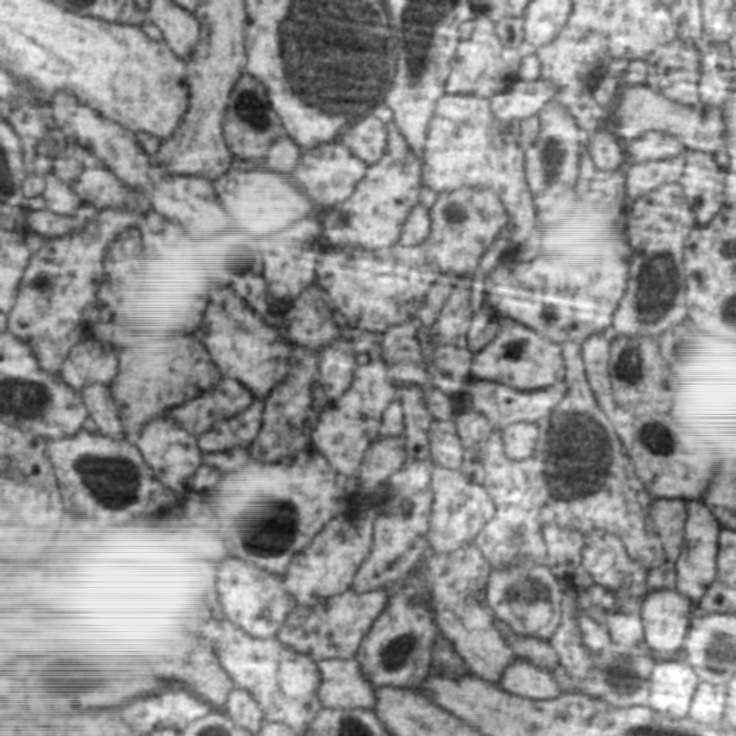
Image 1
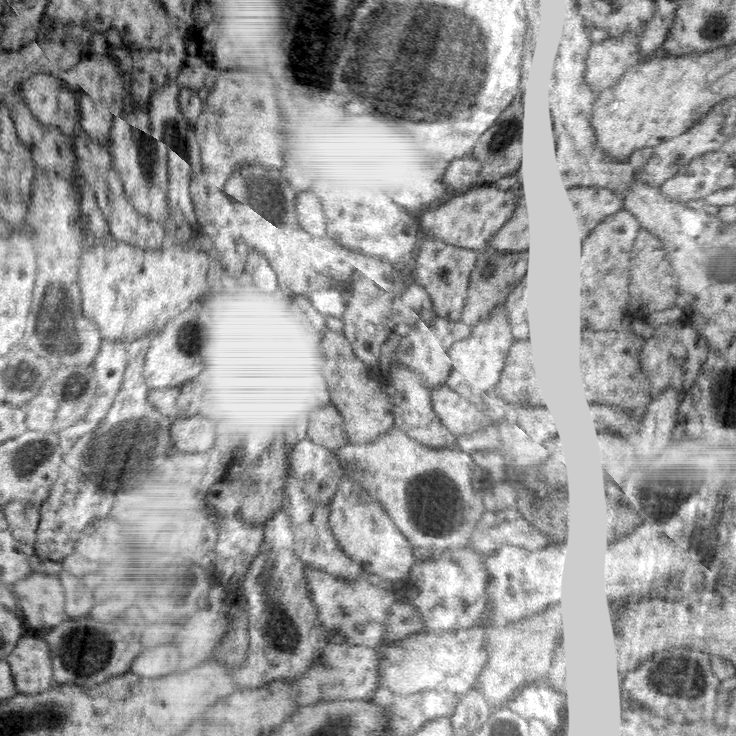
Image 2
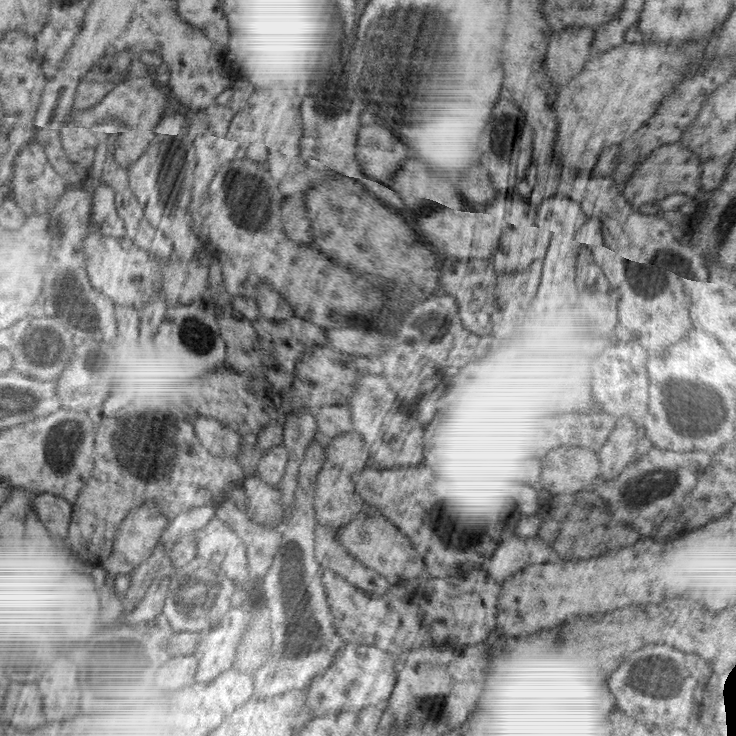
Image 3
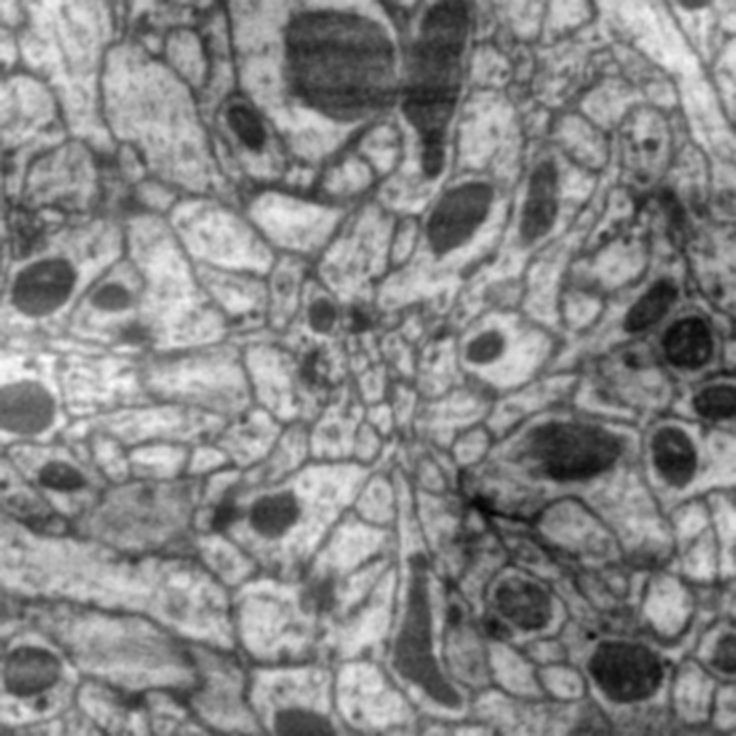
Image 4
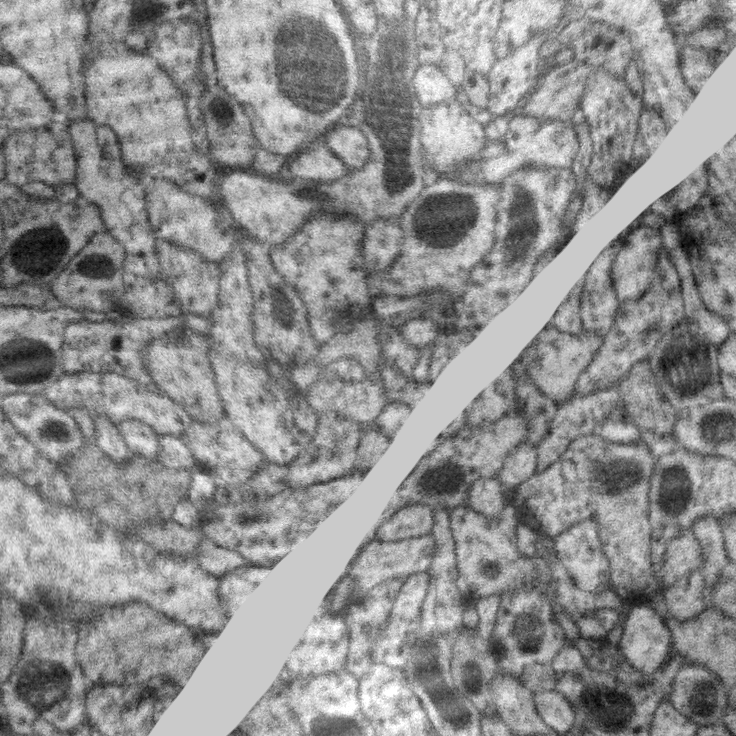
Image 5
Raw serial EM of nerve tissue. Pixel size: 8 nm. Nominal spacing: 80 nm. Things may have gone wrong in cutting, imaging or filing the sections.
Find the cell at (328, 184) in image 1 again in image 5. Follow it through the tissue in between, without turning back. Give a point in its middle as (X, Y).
(321, 165)

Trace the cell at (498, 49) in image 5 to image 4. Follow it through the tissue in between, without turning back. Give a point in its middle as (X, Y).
(567, 7)

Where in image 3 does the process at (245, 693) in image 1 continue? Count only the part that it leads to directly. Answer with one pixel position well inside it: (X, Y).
(476, 733)

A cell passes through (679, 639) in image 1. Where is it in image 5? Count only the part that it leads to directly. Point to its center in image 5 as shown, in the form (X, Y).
(646, 643)

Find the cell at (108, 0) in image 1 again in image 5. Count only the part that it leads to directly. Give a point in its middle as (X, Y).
(45, 28)

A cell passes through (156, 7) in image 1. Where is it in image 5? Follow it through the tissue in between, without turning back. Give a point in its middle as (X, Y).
(177, 43)

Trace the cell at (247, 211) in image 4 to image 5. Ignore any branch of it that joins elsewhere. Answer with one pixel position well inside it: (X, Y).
(267, 211)

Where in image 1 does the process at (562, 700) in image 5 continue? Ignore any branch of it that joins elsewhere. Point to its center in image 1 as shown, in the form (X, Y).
(522, 680)

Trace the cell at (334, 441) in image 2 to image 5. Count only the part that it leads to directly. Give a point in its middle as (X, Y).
(375, 451)

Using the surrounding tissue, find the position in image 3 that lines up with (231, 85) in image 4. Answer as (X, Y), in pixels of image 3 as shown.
(512, 95)

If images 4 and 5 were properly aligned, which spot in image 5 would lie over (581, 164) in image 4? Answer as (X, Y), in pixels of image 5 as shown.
(553, 160)

